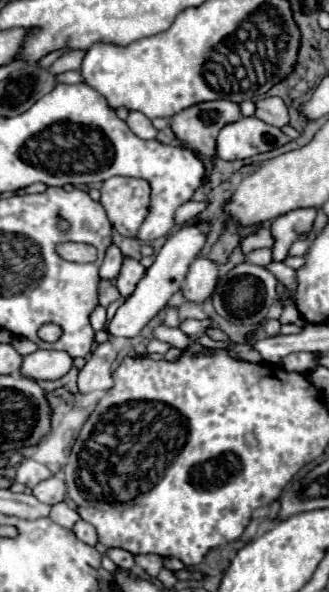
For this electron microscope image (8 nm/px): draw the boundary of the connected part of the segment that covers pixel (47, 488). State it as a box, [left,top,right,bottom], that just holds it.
[33,475,65,505]

